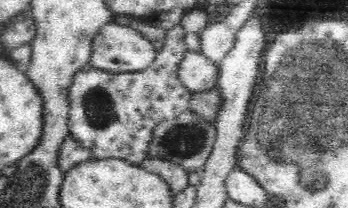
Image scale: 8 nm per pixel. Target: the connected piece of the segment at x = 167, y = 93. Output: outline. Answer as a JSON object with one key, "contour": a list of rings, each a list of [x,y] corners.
{"contour":[[[182,22],[174,25],[172,29],[166,30],[162,49],[157,51],[155,60],[144,71],[112,74],[88,64],[76,71],[72,76],[67,93],[68,115],[66,123],[69,131],[68,136],[78,142],[84,150],[90,152],[95,159],[124,159],[136,166],[143,165],[143,161],[148,157],[148,147],[152,141],[152,133],[154,133],[155,127],[190,108],[192,94],[186,89],[178,75],[180,61],[188,52],[184,42],[186,34],[187,31],[184,30]]]}

